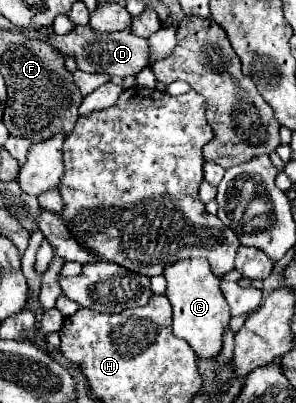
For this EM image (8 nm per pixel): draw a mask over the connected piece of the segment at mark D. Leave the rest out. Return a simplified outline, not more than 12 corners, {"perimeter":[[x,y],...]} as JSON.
{"perimeter":[[76,25],[38,29],[78,69],[136,77],[148,65],[148,39],[130,29],[98,33]]}

